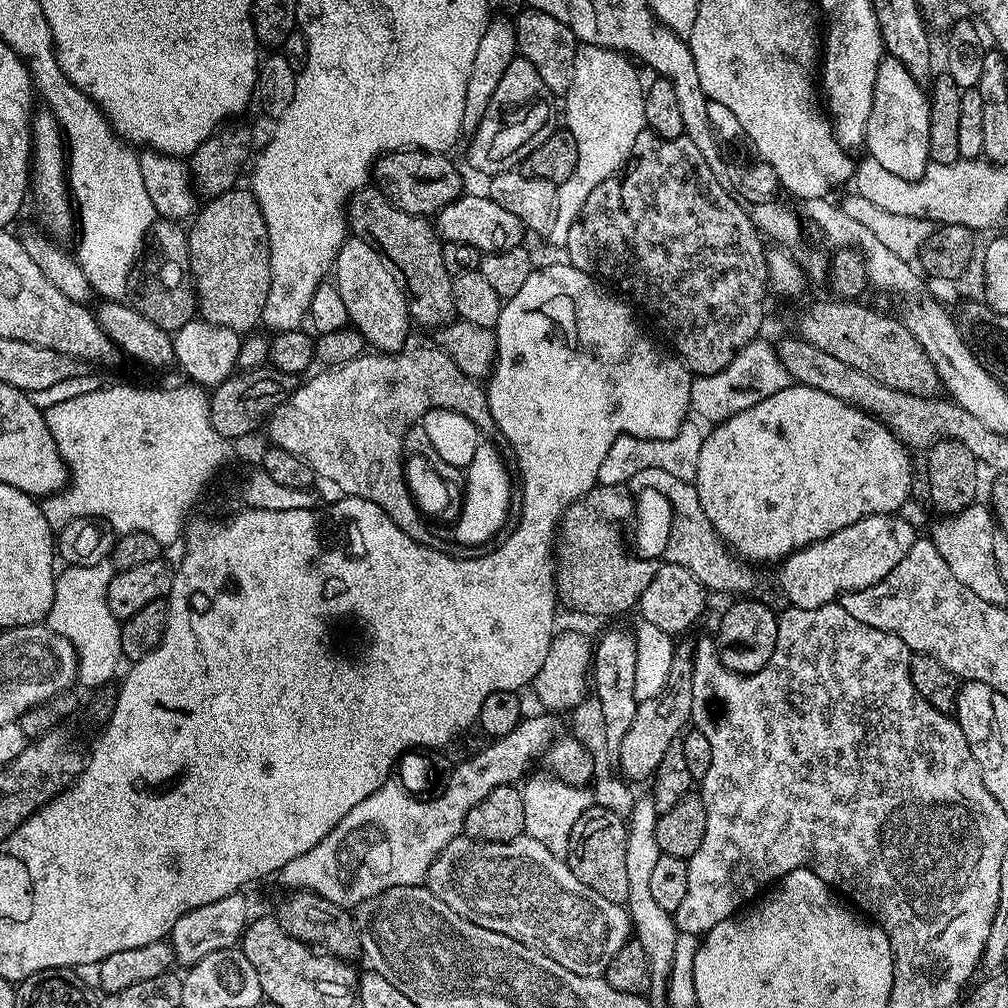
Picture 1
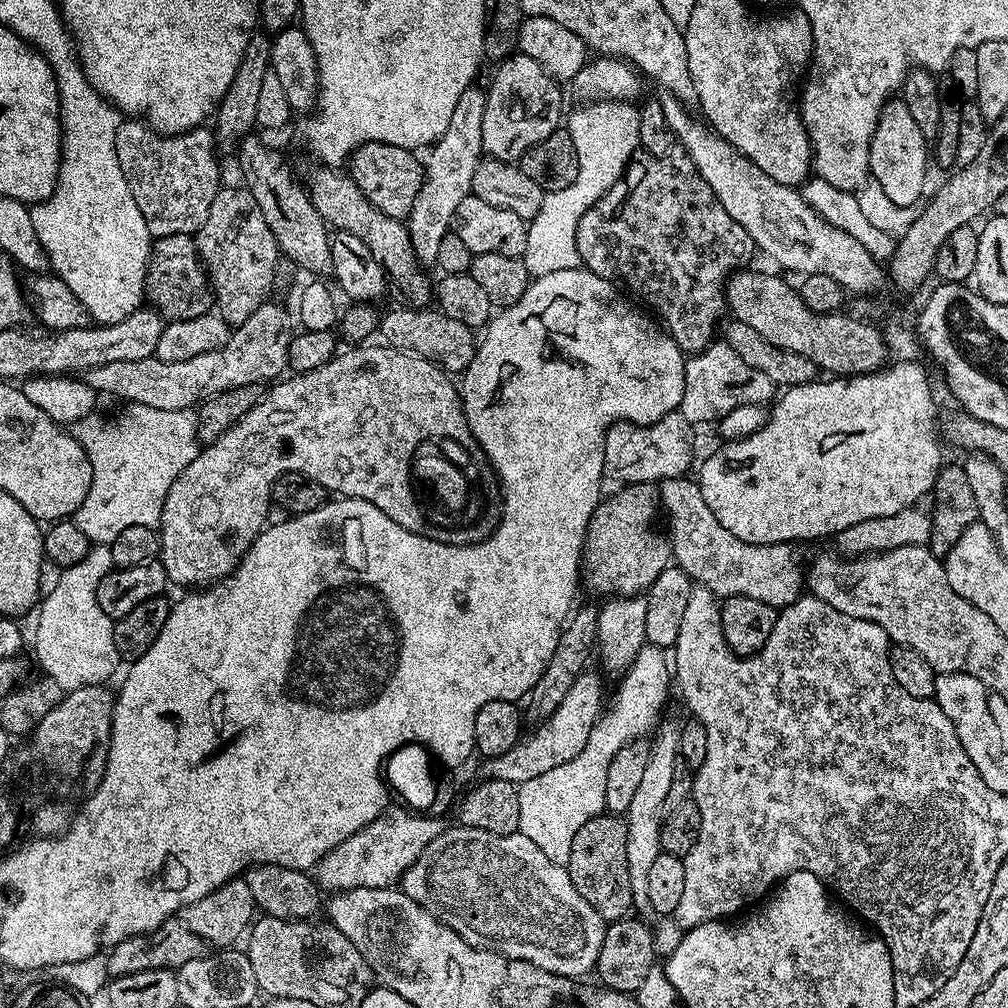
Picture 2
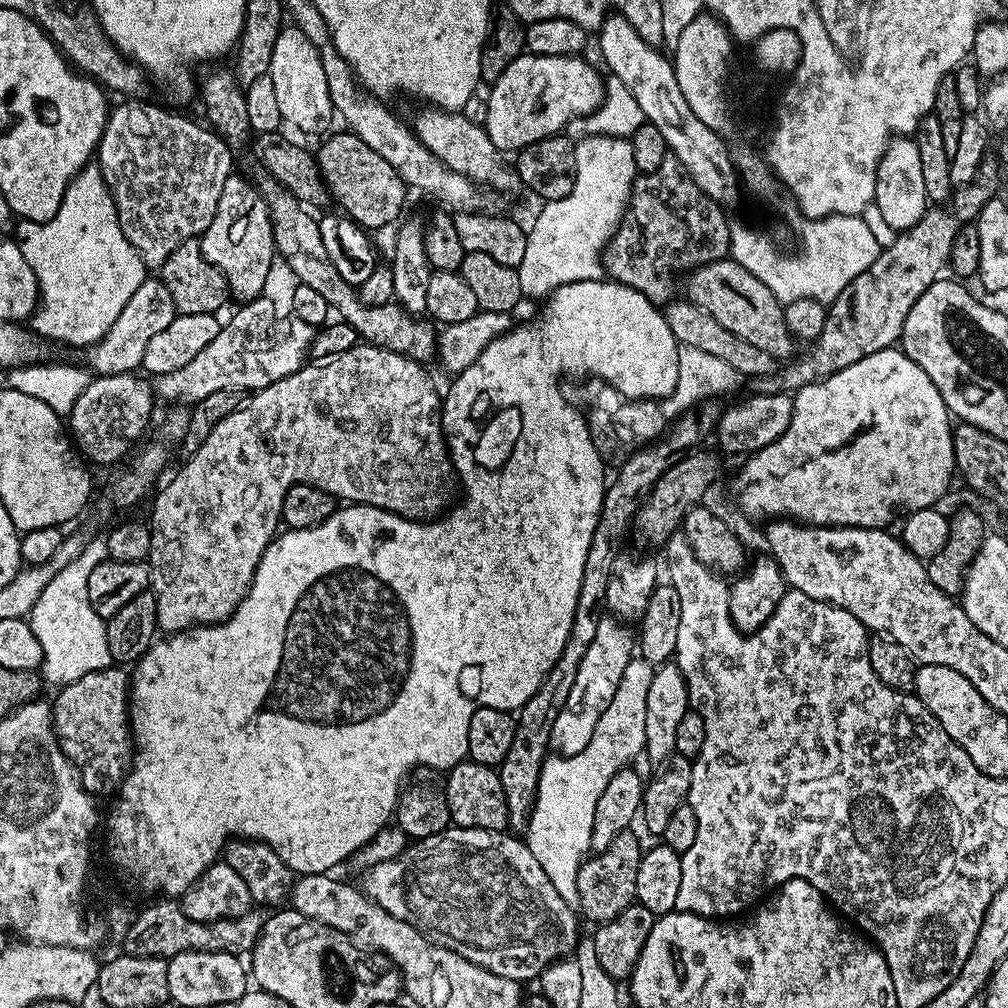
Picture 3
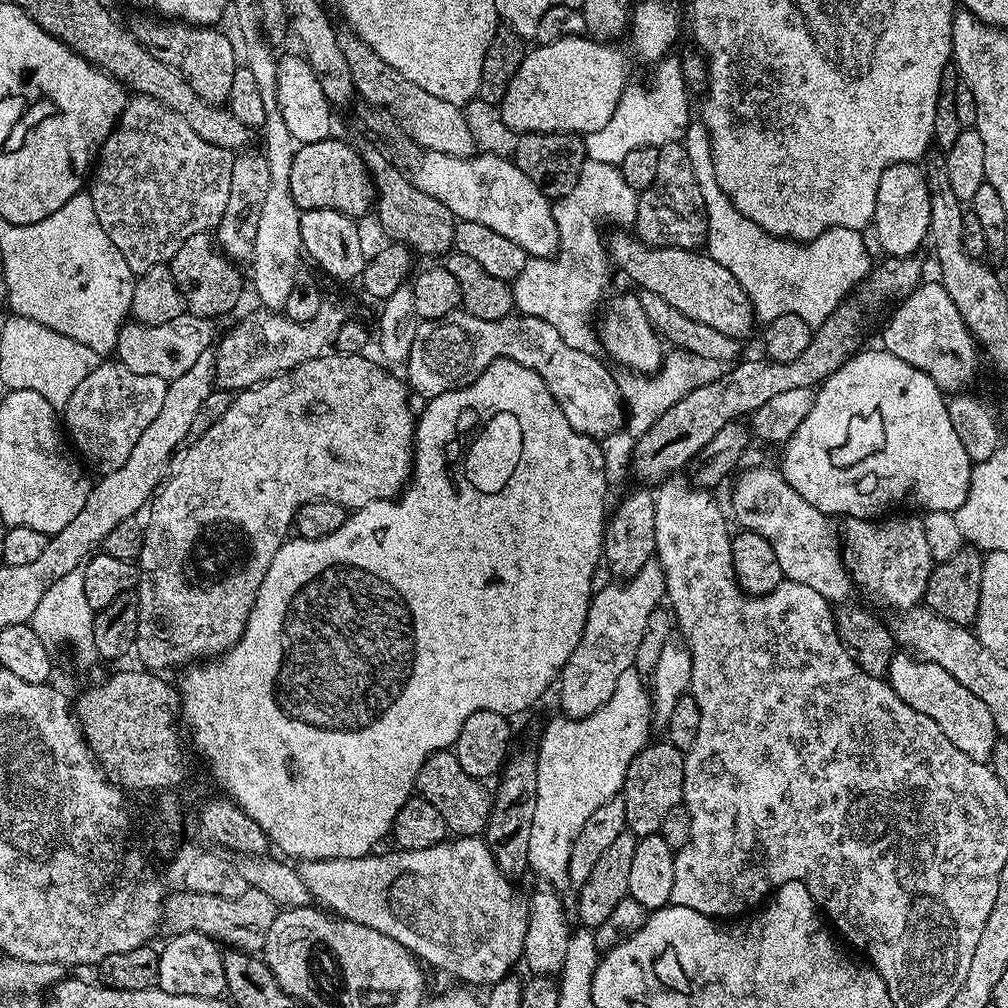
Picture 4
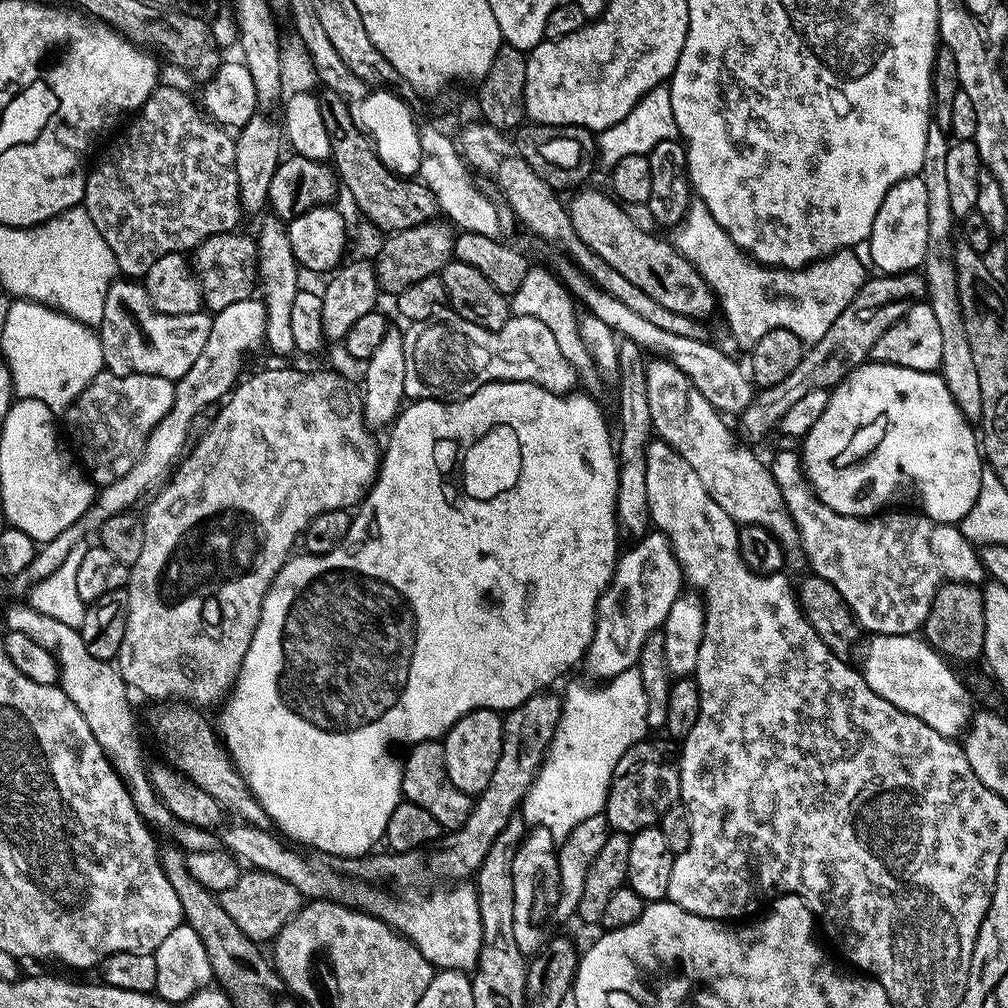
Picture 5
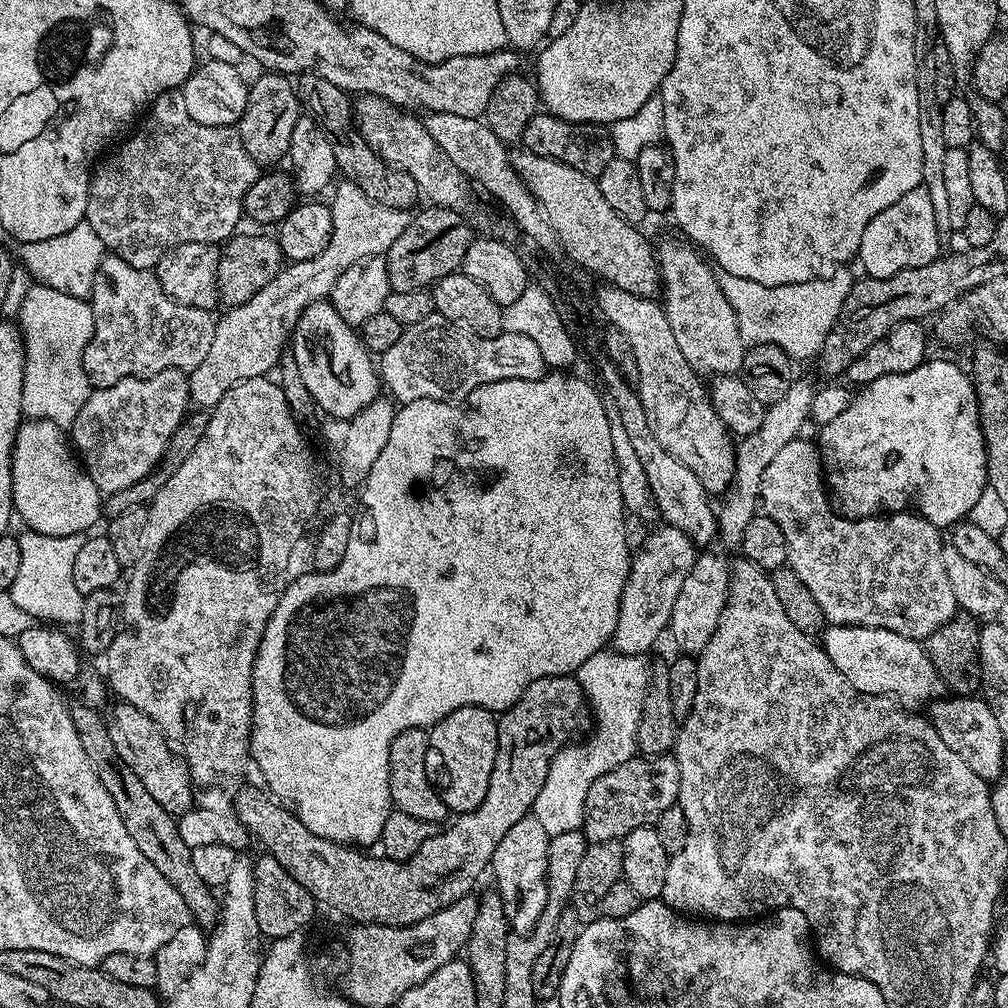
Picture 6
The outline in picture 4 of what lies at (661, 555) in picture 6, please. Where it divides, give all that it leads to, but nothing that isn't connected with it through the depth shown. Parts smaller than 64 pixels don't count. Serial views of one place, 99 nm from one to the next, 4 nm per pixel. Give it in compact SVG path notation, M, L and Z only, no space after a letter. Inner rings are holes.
M650 559L638 574L621 579L616 584L608 584L604 589L593 591L592 601L588 607L586 626L582 630L582 638L578 646L574 646L574 654L566 662L558 677L560 684L559 711L569 718L583 718L594 714L614 694L614 686L618 686L618 678L623 672L636 663L638 646L642 646L642 634L646 634L646 622L656 608L661 607L666 596L666 578L662 566Z

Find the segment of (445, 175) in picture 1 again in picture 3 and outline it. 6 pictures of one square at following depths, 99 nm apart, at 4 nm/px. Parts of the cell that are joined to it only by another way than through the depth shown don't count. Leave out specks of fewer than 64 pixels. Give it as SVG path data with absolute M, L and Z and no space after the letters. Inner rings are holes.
M352 131L335 132L327 137L329 140L321 146L320 152L315 153L320 177L328 187L331 199L344 207L341 208L343 215L355 220L365 230L384 228L392 223L395 225L401 219L400 211L404 208L406 192L406 185L398 170L390 166L377 151L370 150Z

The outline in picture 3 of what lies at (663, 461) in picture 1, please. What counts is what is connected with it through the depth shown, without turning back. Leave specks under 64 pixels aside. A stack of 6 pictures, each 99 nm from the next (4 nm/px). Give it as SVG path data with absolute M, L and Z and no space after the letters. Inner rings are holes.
M600 386L593 394L592 401L586 407L586 419L590 438L600 459L605 462L627 460L636 449L659 440L666 431L666 417L659 403L648 398L629 398L607 386Z

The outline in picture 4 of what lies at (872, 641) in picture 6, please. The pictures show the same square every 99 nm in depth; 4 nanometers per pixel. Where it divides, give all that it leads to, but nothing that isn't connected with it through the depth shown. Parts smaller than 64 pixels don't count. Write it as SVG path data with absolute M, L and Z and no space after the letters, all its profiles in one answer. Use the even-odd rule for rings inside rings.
M896 654L892 657L886 679L906 706L914 706L914 710L918 710L918 714L926 714L926 718L934 718L934 722L938 722L938 730L942 730L942 734L962 750L962 754L981 762L991 761L992 751L998 743L994 718L990 710L986 710L986 702L970 694L958 678L946 674L942 666L929 660Z

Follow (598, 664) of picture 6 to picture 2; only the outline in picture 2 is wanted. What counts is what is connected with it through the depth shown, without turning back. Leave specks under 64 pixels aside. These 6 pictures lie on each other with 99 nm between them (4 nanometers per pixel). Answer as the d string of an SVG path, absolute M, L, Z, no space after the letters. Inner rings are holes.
M645 643L627 675L619 681L616 709L613 712L605 711L597 720L588 745L584 747L579 758L581 765L597 768L597 772L557 770L542 774L538 778L530 778L530 782L519 785L519 832L530 838L530 842L534 842L534 846L538 846L538 850L542 850L546 858L550 858L550 862L567 865L574 834L578 834L578 830L582 830L582 826L586 826L590 818L605 811L606 774L603 769L608 767L608 763L615 758L618 750L622 750L622 746L647 737L647 732L651 733L654 725L661 719L660 711L668 700L668 684L670 688L670 660L664 656L667 656L665 649Z

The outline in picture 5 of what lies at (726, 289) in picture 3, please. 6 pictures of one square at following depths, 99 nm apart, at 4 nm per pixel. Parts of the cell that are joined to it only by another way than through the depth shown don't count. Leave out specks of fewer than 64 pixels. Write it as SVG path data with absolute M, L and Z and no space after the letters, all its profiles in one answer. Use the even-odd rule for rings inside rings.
M587 188L577 191L573 195L577 196L572 201L570 199L567 201L568 217L572 223L574 234L578 234L578 238L590 250L594 250L594 254L598 254L598 258L602 258L602 262L614 266L614 270L618 270L627 281L634 282L634 286L638 286L638 290L650 294L650 298L654 298L654 302L662 302L662 306L666 306L666 310L674 310L678 314L693 318L703 318L702 316L708 316L712 311L714 313L717 311L718 301L715 293L712 292L712 287L672 243L667 239L659 240L655 231L638 230L638 226L634 226L634 222L630 218L627 207L613 199L607 191L604 193L599 192L596 188Z

